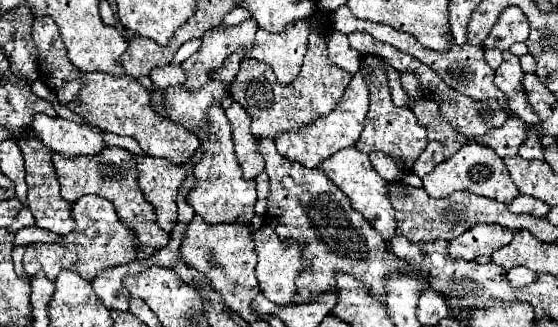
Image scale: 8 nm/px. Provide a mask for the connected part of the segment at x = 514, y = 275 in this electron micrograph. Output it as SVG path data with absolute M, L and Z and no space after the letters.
M525 266L513 268L513 270L509 270L509 274L507 274L509 284L511 284L511 286L515 286L515 288L521 288L521 286L527 286L527 284L535 282L535 278L537 278L537 274L535 274L535 272L531 272L531 270L529 270L529 268L525 268Z

